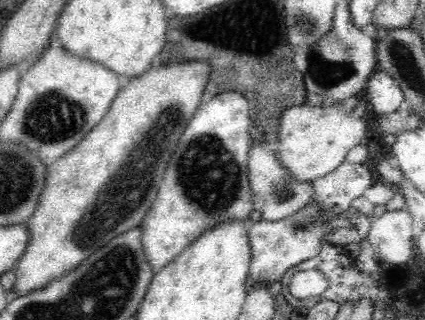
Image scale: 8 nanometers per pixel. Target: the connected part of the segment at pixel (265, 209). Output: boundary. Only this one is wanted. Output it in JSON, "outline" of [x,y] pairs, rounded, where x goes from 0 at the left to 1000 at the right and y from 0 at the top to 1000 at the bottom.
{"outline":[[[593,444],[584,478],[584,528],[588,556],[595,653],[612,659],[614,684],[659,691],[701,666],[706,653],[732,634],[734,575],[696,572],[682,544],[654,509],[640,456]]]}

